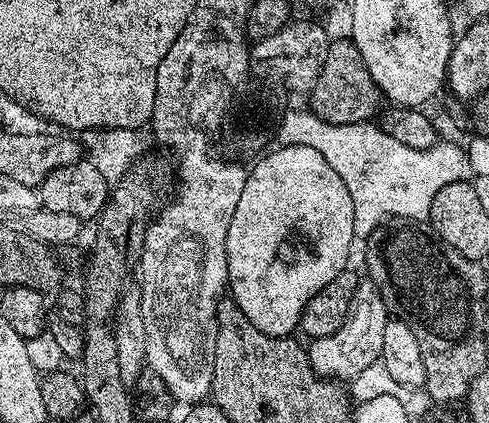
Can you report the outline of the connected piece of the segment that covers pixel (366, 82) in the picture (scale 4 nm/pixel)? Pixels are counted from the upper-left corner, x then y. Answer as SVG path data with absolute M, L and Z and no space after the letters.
M344 39L344 41L333 40L329 44L328 51L324 54L324 66L320 68L320 74L315 85L311 86L311 93L311 112L315 113L317 117L322 118L326 123L334 123L335 125L362 125L371 122L375 118L372 116L376 112L378 112L377 114L381 112L381 91L374 83L370 71L366 71L366 59L362 59L362 51L358 51L358 47L350 39Z

